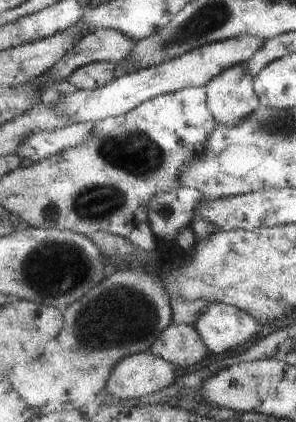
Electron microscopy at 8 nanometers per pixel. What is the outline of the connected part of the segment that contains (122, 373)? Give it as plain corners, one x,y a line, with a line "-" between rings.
151,351
138,352
122,358
114,366
108,392
122,400
138,400
160,392
176,382
176,370
170,362

